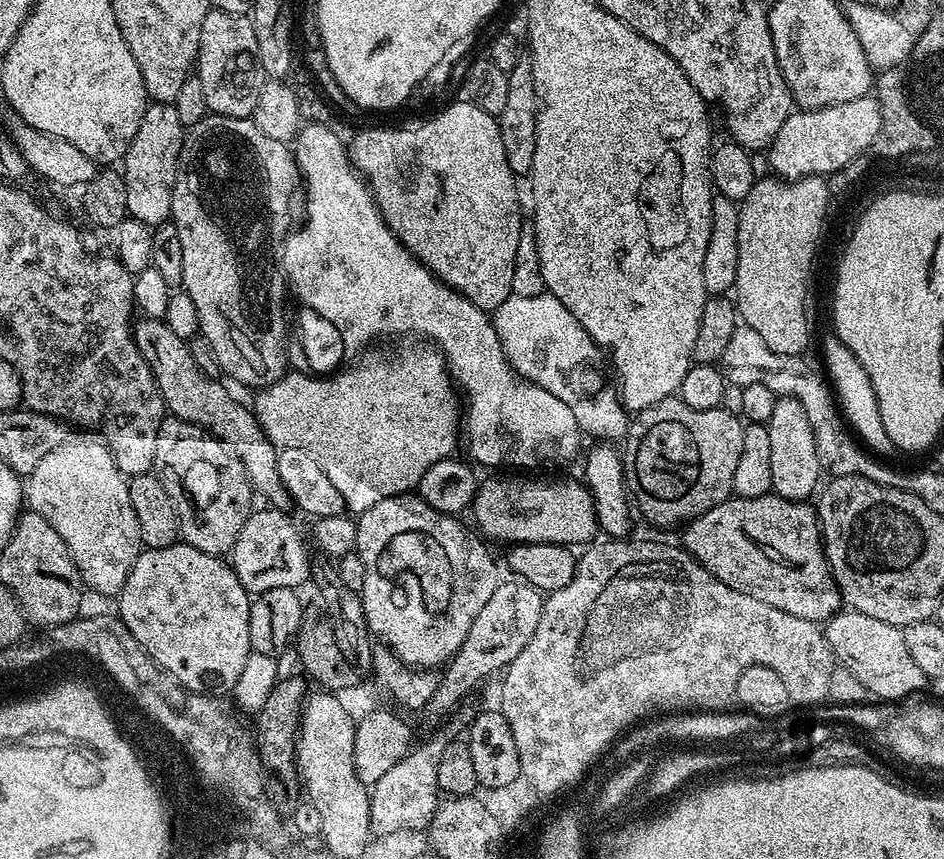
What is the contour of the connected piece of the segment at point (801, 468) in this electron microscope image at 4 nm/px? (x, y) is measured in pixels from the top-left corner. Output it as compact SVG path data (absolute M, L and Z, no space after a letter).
M777 396L766 427L770 434L772 492L787 500L807 501L808 495L815 493L821 483L822 469L814 450L814 430L810 430L810 418L806 418L802 402L793 396Z

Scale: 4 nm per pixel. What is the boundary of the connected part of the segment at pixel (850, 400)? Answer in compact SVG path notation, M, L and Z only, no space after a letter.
M828 334L824 340L824 368L823 371L830 381L834 399L849 429L859 437L863 447L880 458L893 455L894 449L890 442L890 434L886 434L886 426L882 426L882 410L878 410L878 398L874 394L870 374L862 370L862 362L854 358L854 354L835 334Z

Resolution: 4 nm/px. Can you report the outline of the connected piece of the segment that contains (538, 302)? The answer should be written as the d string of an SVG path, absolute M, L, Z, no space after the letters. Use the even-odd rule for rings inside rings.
M545 294L534 298L514 295L506 298L494 313L494 323L504 356L513 370L523 380L542 386L542 390L550 390L554 398L572 404L574 398L568 393L568 371L587 365L591 361L588 359L598 352L590 334L582 330L582 322L578 322L558 298Z

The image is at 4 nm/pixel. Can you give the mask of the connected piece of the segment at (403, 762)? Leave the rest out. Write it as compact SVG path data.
M434 730L420 746L415 745L398 763L390 766L390 770L386 770L386 774L378 778L376 784L371 785L370 822L373 837L395 837L397 834L407 833L407 828L427 829L438 805L436 796L441 795L438 765L448 745L440 744L440 748L436 748L436 740L440 740L440 734Z

